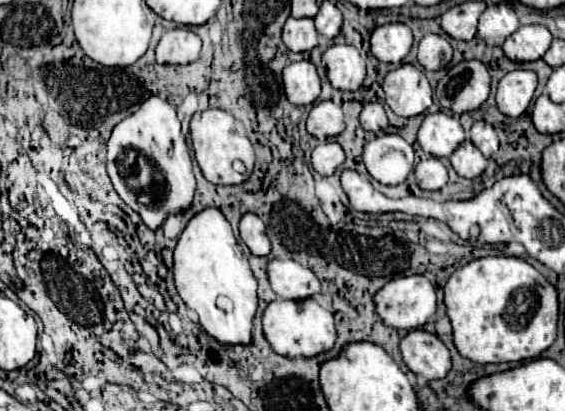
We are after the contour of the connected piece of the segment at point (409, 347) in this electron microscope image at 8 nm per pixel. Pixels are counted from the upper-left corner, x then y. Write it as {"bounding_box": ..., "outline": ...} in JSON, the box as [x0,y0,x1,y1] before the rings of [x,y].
{"bounding_box":[400,329,450,379],"outline":[[[424,329],[410,331],[400,341],[400,353],[406,363],[406,367],[416,373],[430,379],[444,379],[450,371],[450,353],[446,345],[432,333]]]}

